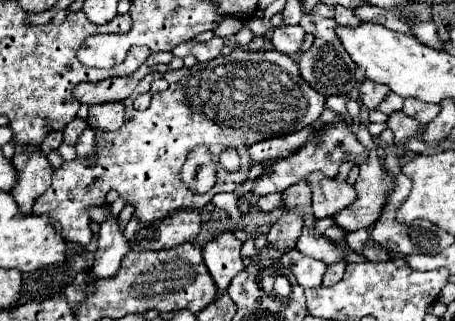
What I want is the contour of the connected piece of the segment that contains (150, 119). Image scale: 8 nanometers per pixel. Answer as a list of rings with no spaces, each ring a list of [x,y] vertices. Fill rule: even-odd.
[[[234,49],[230,55],[220,55],[208,63],[196,63],[192,69],[178,69],[148,73],[132,97],[150,91],[154,79],[166,79],[170,87],[152,95],[152,103],[144,111],[136,111],[132,103],[126,103],[126,123],[112,133],[96,131],[96,149],[100,149],[100,163],[86,167],[80,159],[66,161],[52,175],[52,185],[42,193],[32,213],[48,215],[60,223],[62,237],[80,245],[90,243],[90,217],[88,207],[100,205],[108,191],[116,189],[122,197],[136,207],[136,217],[144,223],[166,217],[176,209],[202,209],[212,201],[216,193],[234,191],[248,179],[252,159],[246,149],[262,139],[280,137],[286,133],[310,127],[324,111],[326,97],[316,93],[298,71],[298,63],[280,51],[248,51]],[[206,145],[212,153],[218,169],[218,157],[224,149],[234,147],[244,151],[240,171],[218,169],[216,185],[204,193],[192,193],[180,179],[180,169],[186,155],[196,147]]]

